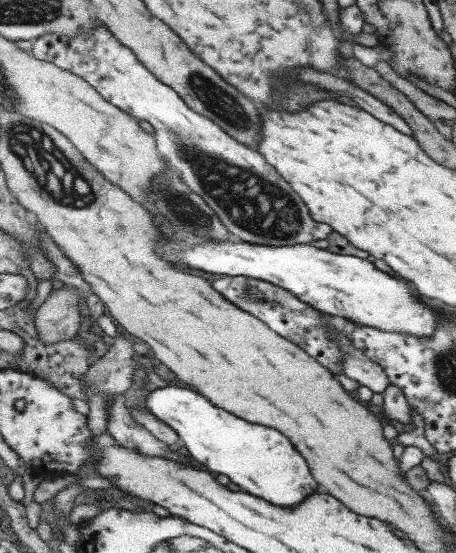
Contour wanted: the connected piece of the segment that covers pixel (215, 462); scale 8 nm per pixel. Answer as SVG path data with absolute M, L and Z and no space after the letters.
M167 384L147 395L147 409L178 432L190 456L210 471L226 475L244 492L294 507L318 489L306 459L294 443L280 431L242 419L224 408L216 407L204 394Z

